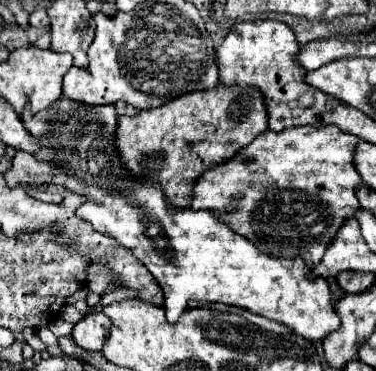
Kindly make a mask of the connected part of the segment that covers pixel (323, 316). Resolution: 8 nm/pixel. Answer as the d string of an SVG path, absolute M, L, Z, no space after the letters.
M61 97L53 107L31 115L31 111L23 113L23 125L35 139L41 141L41 149L35 153L39 161L49 161L61 173L55 173L55 185L65 185L73 193L87 195L89 203L81 205L81 219L89 221L99 233L111 235L121 247L129 249L157 279L159 287L165 295L165 311L167 321L177 323L181 313L187 311L189 301L201 303L225 303L231 307L247 309L251 313L263 315L271 321L287 325L293 333L307 341L323 341L329 333L341 327L341 321L335 313L329 285L323 277L309 279L307 267L303 259L273 259L255 249L245 237L233 233L227 225L223 225L211 211L193 211L193 209L173 209L161 187L157 183L141 183L133 179L121 165L119 153L115 149L115 129L117 129L117 113L113 105L83 105L71 103L71 99Z

